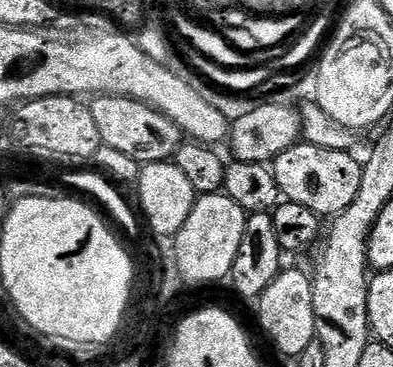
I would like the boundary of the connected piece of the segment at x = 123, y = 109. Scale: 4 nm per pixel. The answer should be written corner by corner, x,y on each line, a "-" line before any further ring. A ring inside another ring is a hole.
94,96
89,107
92,118
96,118
103,145
120,150
140,165
169,161
184,143
182,129
177,128
164,113
156,111
149,104
141,104
138,100
129,100
123,96

